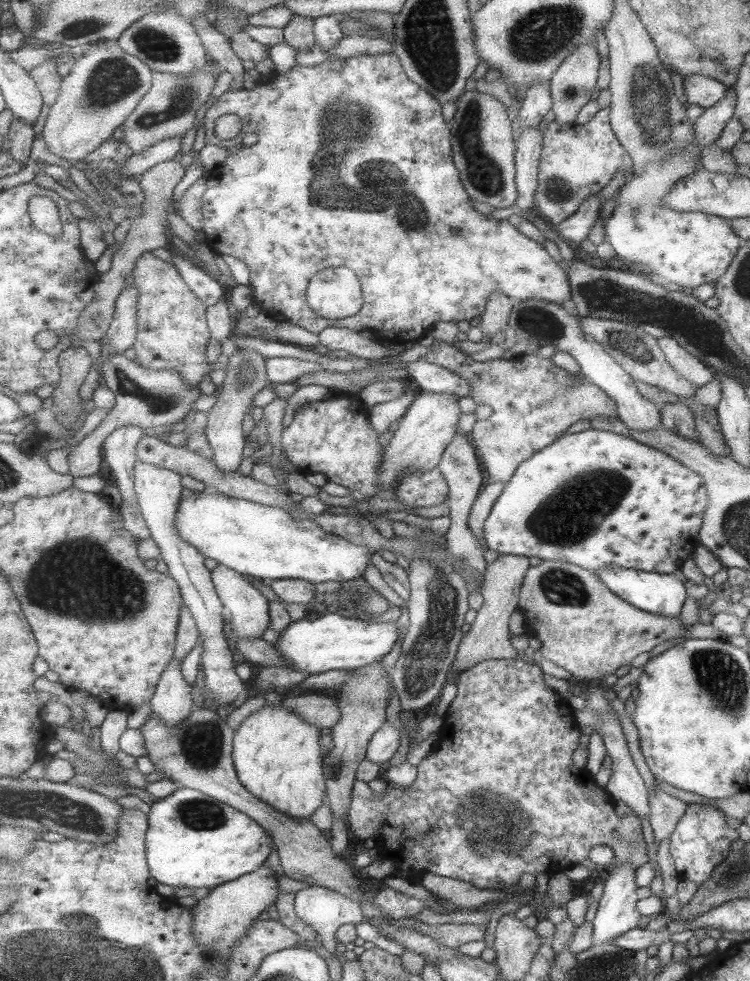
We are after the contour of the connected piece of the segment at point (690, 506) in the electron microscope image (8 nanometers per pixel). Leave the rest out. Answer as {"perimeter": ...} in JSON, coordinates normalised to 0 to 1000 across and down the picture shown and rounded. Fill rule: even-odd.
{"perimeter":[[[791,438],[757,442],[751,444],[737,455],[717,461],[711,467],[699,471],[691,482],[677,492],[672,504],[651,527],[647,536],[647,548],[652,559],[669,563],[672,566],[688,565],[693,567],[717,567],[725,572],[755,572],[781,578],[796,584],[797,580],[817,580],[829,578],[833,580],[860,581],[883,585],[905,585],[912,572],[920,568],[927,557],[932,556],[931,543],[937,535],[937,528],[944,517],[943,497],[937,493],[937,487],[920,480],[896,465],[849,451],[837,444],[827,444],[811,438]]]}

